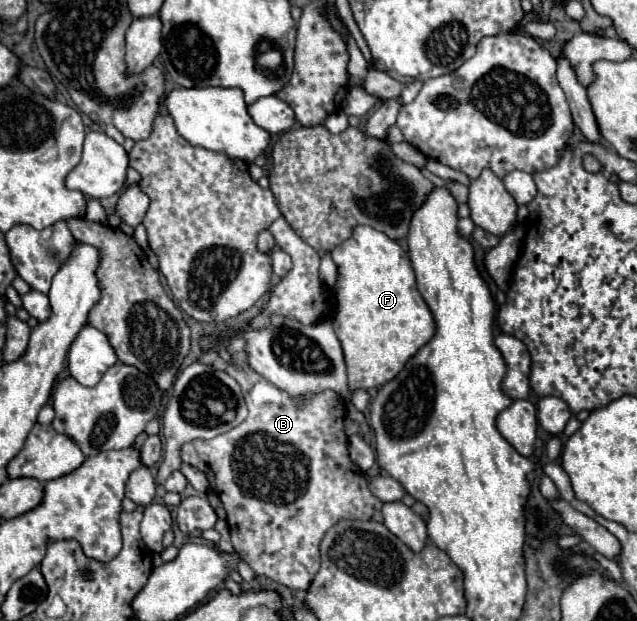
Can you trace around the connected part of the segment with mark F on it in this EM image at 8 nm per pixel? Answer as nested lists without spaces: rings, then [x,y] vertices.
[[[358,226],[330,256],[338,266],[338,280],[332,288],[338,308],[332,324],[344,350],[350,390],[382,386],[434,336],[434,318],[416,288],[408,254],[384,232]]]

